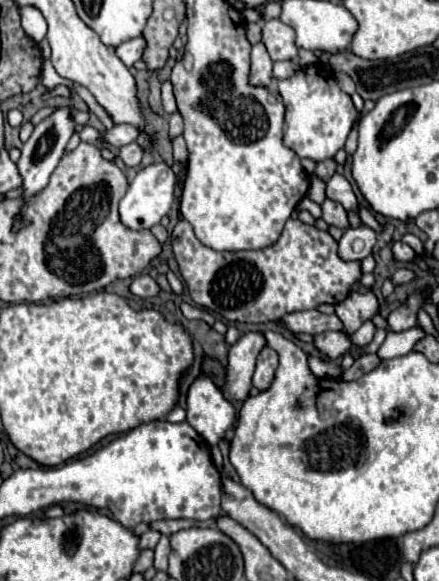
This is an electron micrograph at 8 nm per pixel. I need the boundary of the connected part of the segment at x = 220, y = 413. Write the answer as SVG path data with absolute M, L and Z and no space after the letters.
M207 376L197 378L187 394L187 422L211 446L217 446L225 432L235 426L235 420L235 406L223 392Z

